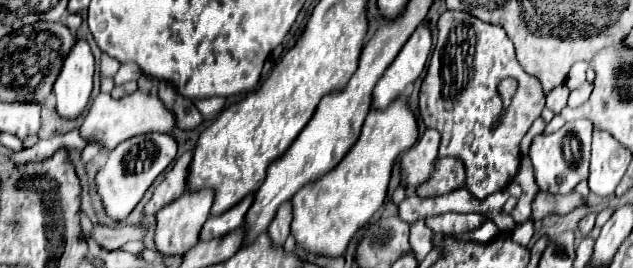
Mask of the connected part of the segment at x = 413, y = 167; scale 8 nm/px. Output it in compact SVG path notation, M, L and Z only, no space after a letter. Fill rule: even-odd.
M425 130L413 148L409 148L401 158L401 184L407 192L415 192L423 182L427 182L435 170L435 158L439 158L439 132Z

